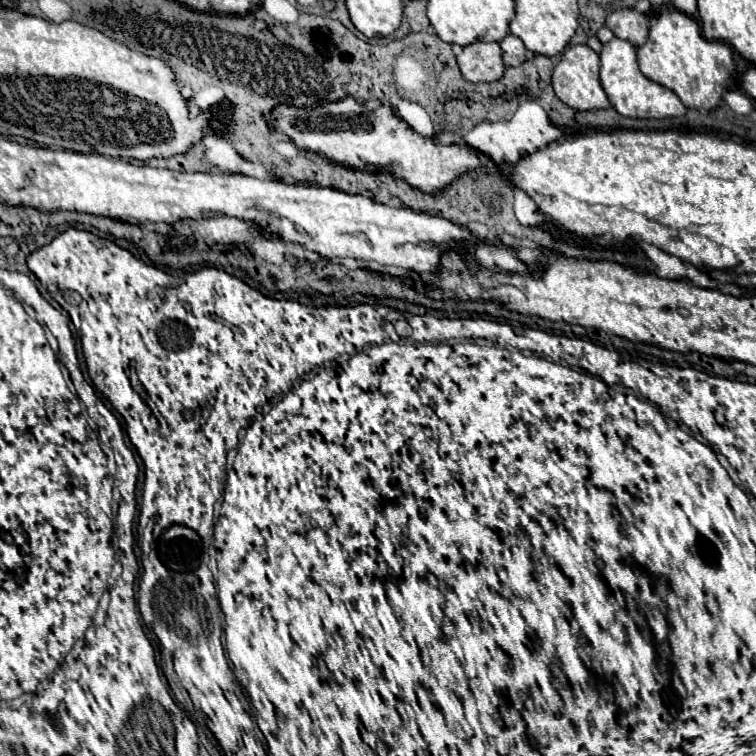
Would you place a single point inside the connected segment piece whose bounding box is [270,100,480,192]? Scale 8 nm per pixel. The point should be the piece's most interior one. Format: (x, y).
(347, 133)

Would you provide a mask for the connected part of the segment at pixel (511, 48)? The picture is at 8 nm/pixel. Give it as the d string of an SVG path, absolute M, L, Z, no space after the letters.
M508 34L502 42L500 42L500 48L502 48L502 56L504 56L504 62L508 66L520 66L524 60L526 60L526 46L522 44L522 40L514 34Z

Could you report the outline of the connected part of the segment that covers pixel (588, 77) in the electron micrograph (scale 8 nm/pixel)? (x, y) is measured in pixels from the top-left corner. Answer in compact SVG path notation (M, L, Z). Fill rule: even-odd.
M586 44L570 46L564 50L560 62L554 68L552 74L552 86L554 92L564 100L564 104L576 108L576 110L598 110L598 108L608 108L610 100L600 84L598 78L598 68L600 68L600 56Z

